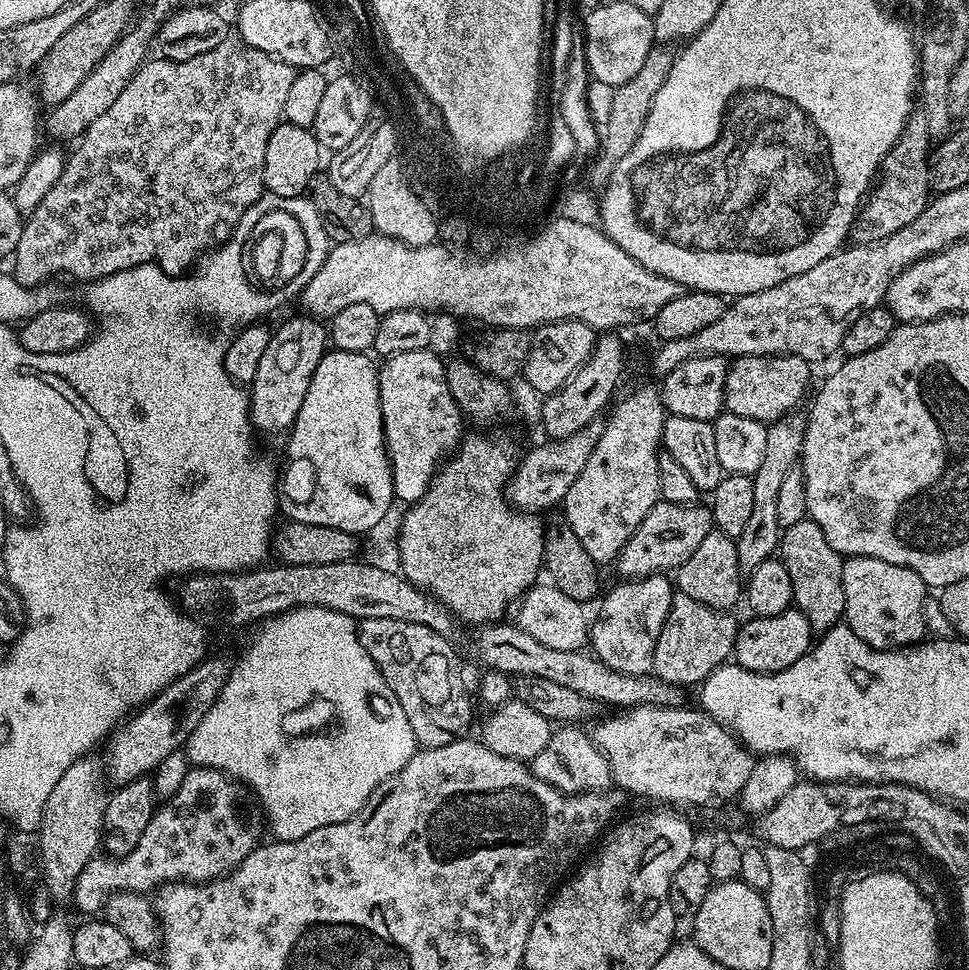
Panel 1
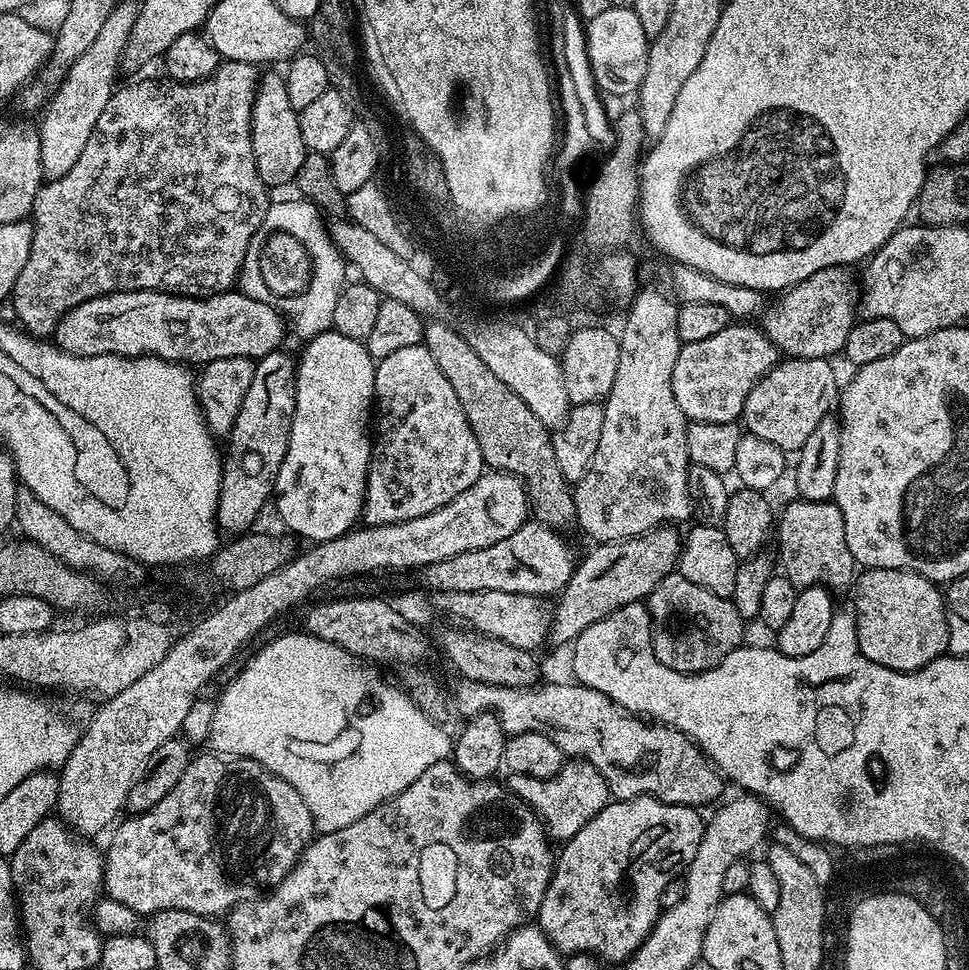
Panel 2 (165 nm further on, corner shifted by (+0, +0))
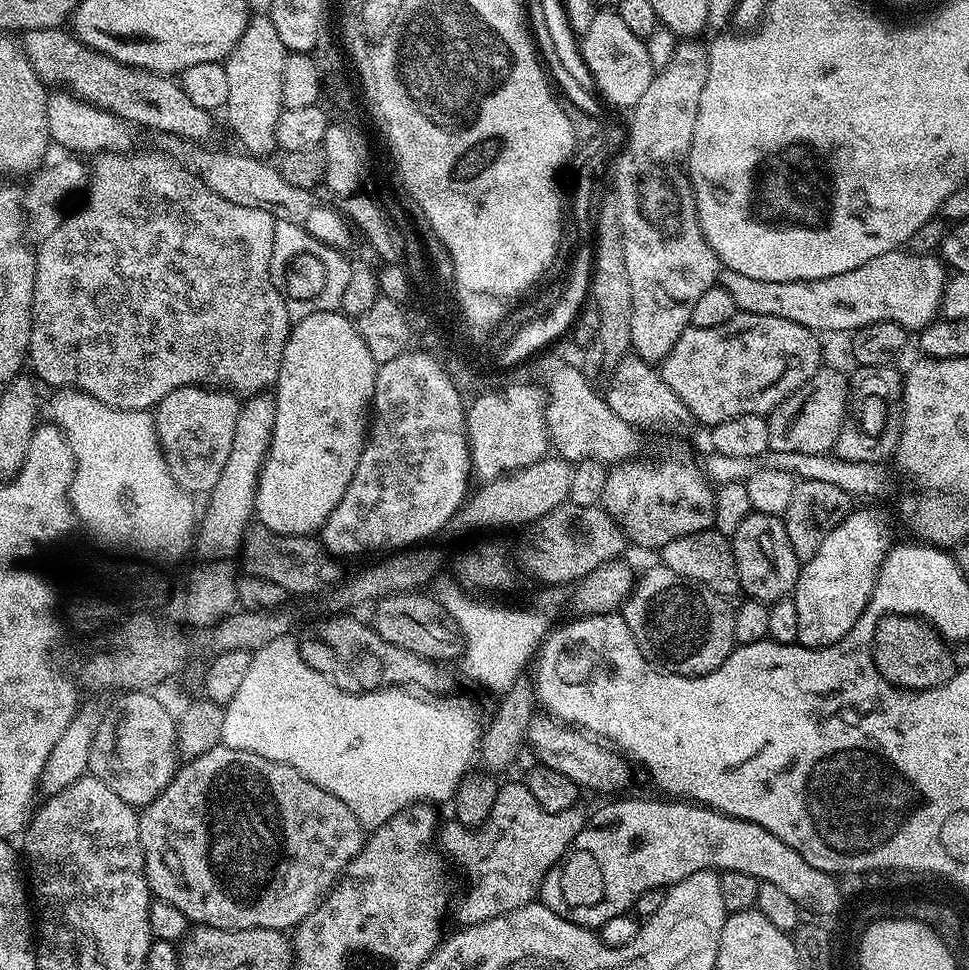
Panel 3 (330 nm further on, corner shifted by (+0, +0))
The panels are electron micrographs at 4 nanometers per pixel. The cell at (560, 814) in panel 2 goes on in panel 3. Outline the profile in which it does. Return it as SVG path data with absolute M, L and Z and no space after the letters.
M501 783L496 789L490 814L479 828L468 828L455 818L448 818L445 824L443 821L438 828L439 847L447 859L449 856L468 875L468 893L454 904L457 925L481 924L533 903L537 899L540 887L544 884L546 874L564 857L574 838L584 828L586 816L583 816L580 811L579 807L575 807L562 810L558 814L550 814L550 810L542 810L542 806L534 802L534 794L530 794L527 783Z

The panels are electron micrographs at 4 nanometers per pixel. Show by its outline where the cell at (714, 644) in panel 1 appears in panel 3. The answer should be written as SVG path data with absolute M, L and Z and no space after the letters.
M659 562L653 563L653 568L648 568L644 573L639 573L638 579L632 585L632 593L625 599L622 605L622 615L626 626L630 626L630 634L634 634L634 642L638 642L638 650L642 650L644 657L653 664L653 666L671 672L674 676L705 676L714 670L718 670L722 666L722 662L726 662L726 658L732 649L737 647L734 638L734 608L725 597L719 596L717 592L711 592L709 588L704 588L700 584L690 582L686 578L682 578L678 574L674 574L674 570L670 570L666 565Z

